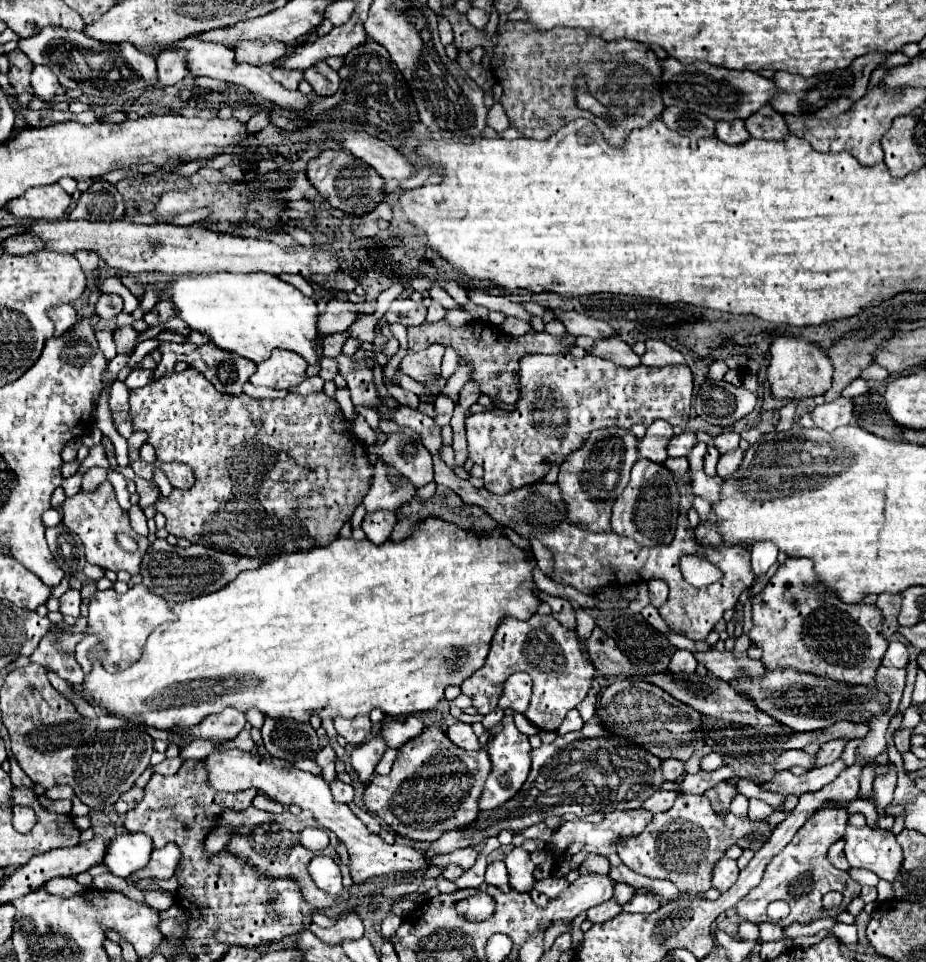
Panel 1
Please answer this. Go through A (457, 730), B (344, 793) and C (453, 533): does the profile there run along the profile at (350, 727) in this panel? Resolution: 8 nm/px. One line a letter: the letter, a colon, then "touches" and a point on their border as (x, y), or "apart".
A: apart
B: apart
C: touches (351, 717)

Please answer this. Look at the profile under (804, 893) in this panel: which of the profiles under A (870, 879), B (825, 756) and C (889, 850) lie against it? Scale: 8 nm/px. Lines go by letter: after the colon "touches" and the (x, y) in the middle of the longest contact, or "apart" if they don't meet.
A: touches (853, 879)
B: apart
C: touches (844, 830)

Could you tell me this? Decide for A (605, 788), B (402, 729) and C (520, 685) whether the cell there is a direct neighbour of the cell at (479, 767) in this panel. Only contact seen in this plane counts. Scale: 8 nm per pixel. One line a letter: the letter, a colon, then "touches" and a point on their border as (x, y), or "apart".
A: touches (457, 827)
B: touches (412, 738)
C: apart

